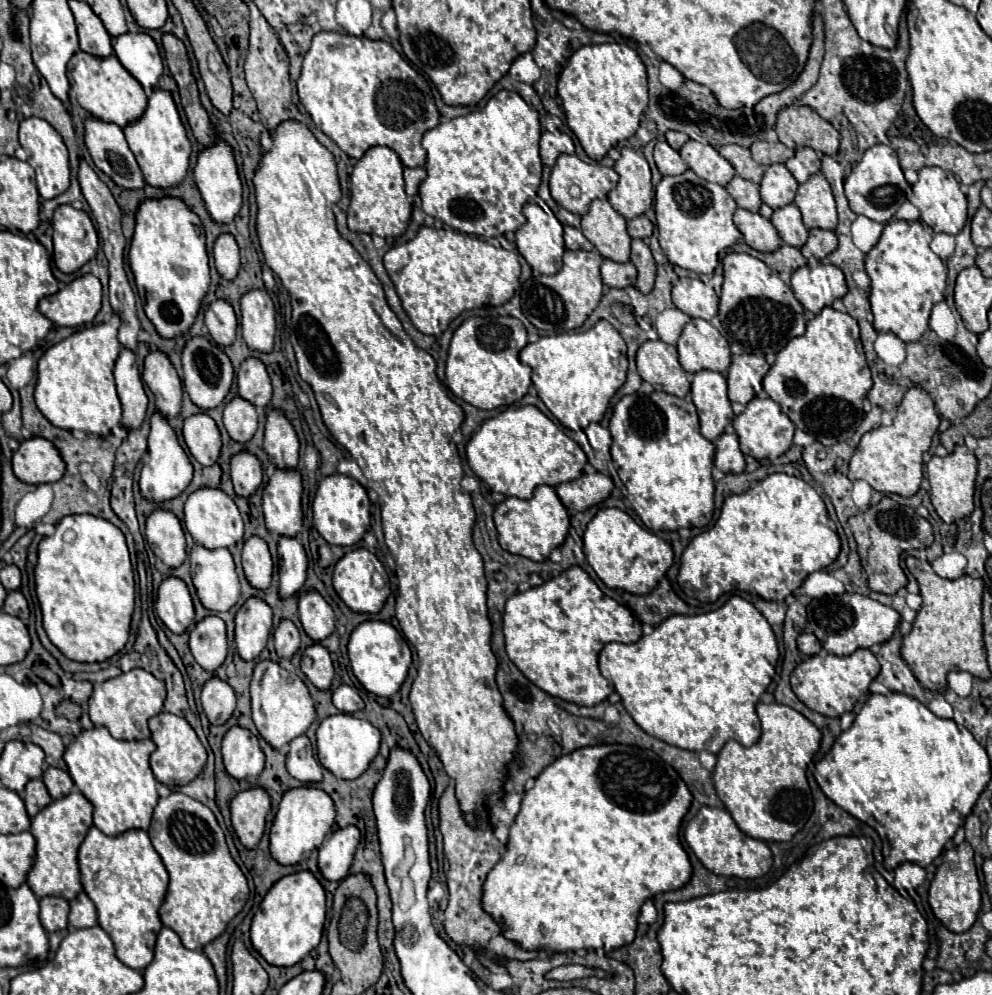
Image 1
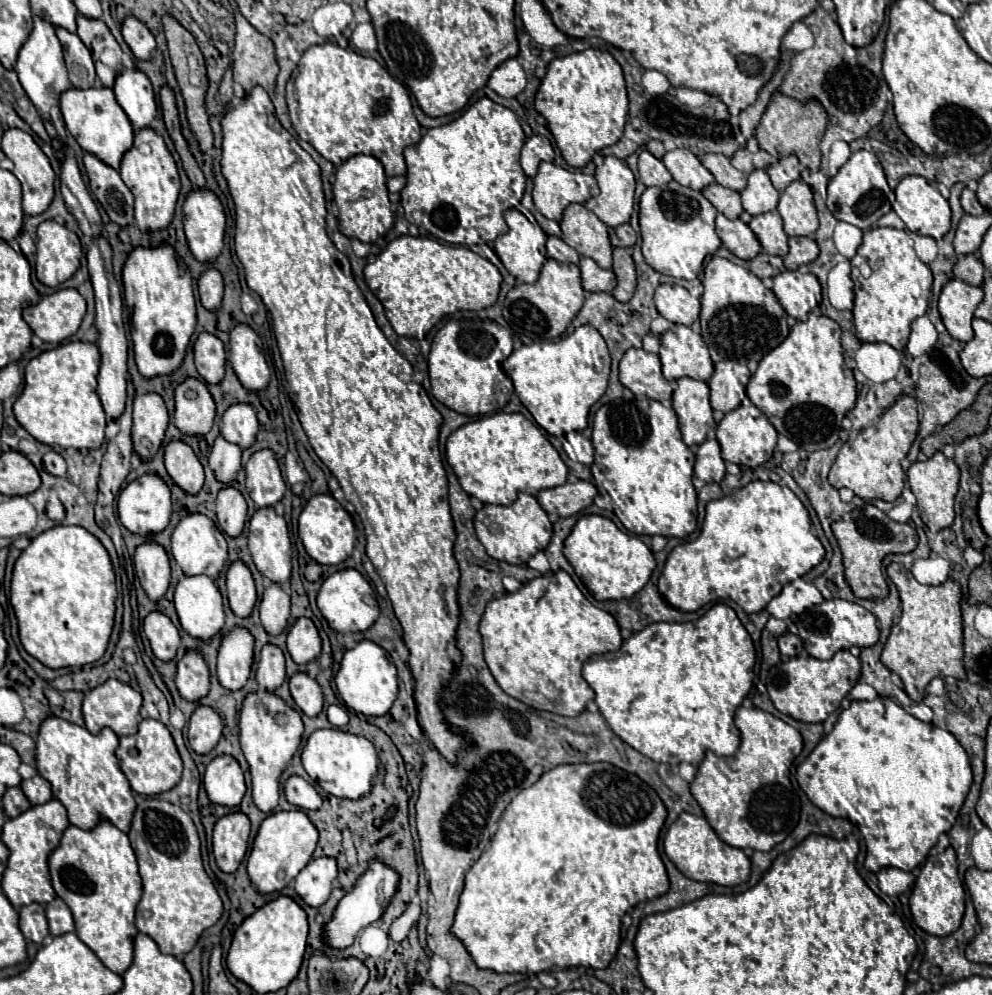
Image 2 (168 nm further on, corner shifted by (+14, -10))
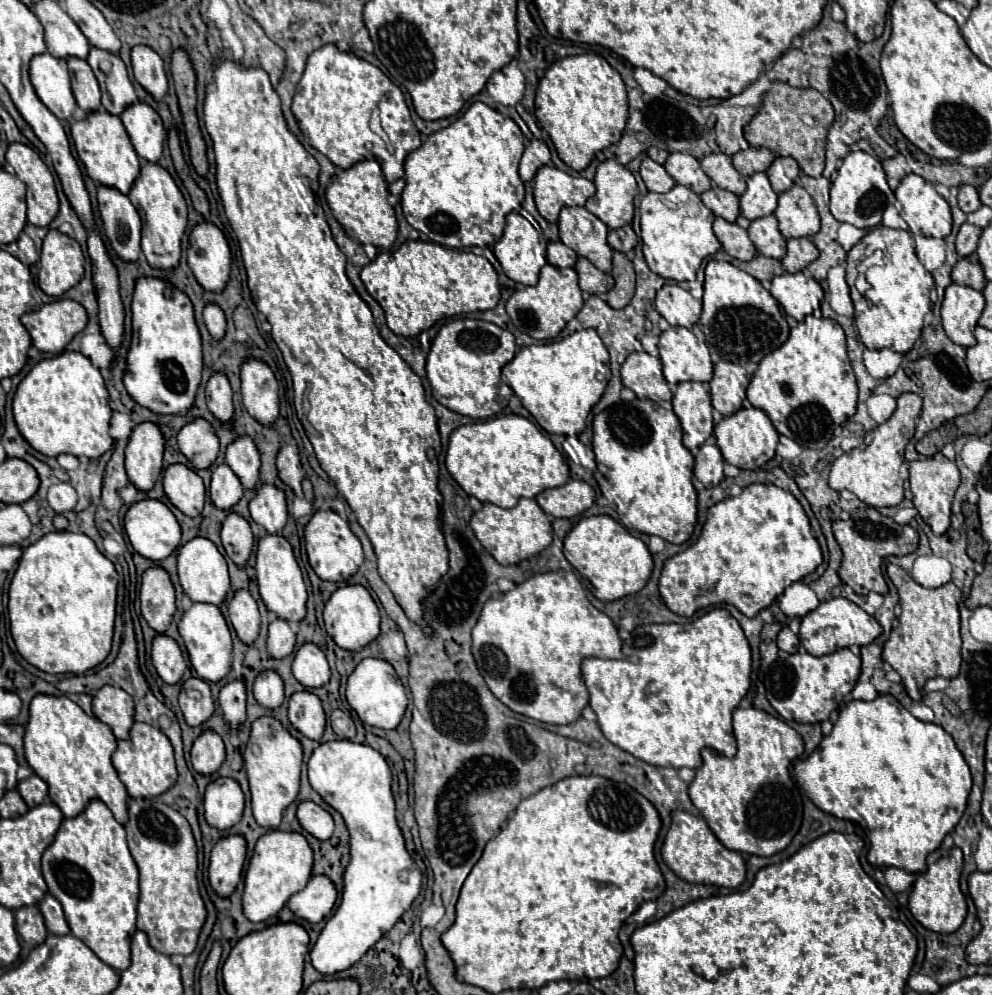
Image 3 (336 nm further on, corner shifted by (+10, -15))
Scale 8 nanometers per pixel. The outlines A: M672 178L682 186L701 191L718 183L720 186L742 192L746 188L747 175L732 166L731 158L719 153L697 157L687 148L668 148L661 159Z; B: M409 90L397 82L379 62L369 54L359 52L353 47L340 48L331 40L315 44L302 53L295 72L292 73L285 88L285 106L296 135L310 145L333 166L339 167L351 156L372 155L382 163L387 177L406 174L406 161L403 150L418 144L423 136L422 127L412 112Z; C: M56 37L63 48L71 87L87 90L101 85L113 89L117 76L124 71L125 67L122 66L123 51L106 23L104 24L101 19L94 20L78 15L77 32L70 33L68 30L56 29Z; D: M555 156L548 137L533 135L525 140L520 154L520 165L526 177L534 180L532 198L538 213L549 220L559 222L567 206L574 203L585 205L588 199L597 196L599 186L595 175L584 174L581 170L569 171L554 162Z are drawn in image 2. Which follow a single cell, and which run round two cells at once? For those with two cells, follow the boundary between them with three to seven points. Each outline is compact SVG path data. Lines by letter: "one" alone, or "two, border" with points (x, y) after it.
A: two, border (699, 157), (699, 161), (711, 174), (715, 182)
B: one
C: two, border (75, 32), (89, 51), (98, 84)
D: two, border (553, 162), (542, 161), (538, 165), (533, 178)

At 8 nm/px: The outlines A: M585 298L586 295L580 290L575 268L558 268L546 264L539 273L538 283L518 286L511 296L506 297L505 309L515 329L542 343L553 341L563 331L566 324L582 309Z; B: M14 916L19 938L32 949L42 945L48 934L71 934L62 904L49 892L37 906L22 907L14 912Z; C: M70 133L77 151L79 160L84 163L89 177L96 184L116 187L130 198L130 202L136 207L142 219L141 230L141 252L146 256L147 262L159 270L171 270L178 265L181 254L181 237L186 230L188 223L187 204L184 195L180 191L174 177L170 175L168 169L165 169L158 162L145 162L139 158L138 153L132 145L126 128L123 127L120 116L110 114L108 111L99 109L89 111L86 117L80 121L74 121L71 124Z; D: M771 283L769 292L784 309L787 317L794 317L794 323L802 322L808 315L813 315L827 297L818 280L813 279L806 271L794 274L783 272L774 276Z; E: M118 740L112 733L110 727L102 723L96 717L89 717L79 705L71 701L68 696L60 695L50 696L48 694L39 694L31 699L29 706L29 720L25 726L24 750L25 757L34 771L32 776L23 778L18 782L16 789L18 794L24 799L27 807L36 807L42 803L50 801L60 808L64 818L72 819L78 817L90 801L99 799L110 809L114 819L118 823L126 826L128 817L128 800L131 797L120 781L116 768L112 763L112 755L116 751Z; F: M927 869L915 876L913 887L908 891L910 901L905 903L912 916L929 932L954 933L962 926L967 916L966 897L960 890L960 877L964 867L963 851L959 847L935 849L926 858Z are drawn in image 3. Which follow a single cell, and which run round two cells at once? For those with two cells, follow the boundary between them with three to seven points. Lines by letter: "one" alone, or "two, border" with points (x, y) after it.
A: one
B: two, border (37, 906), (43, 917), (46, 930), (49, 933)
C: two, border (142, 161), (139, 166), (139, 172), (133, 180), (127, 195)
D: one
E: two, border (34, 774), (37, 774), (47, 784), (48, 800)
F: one

